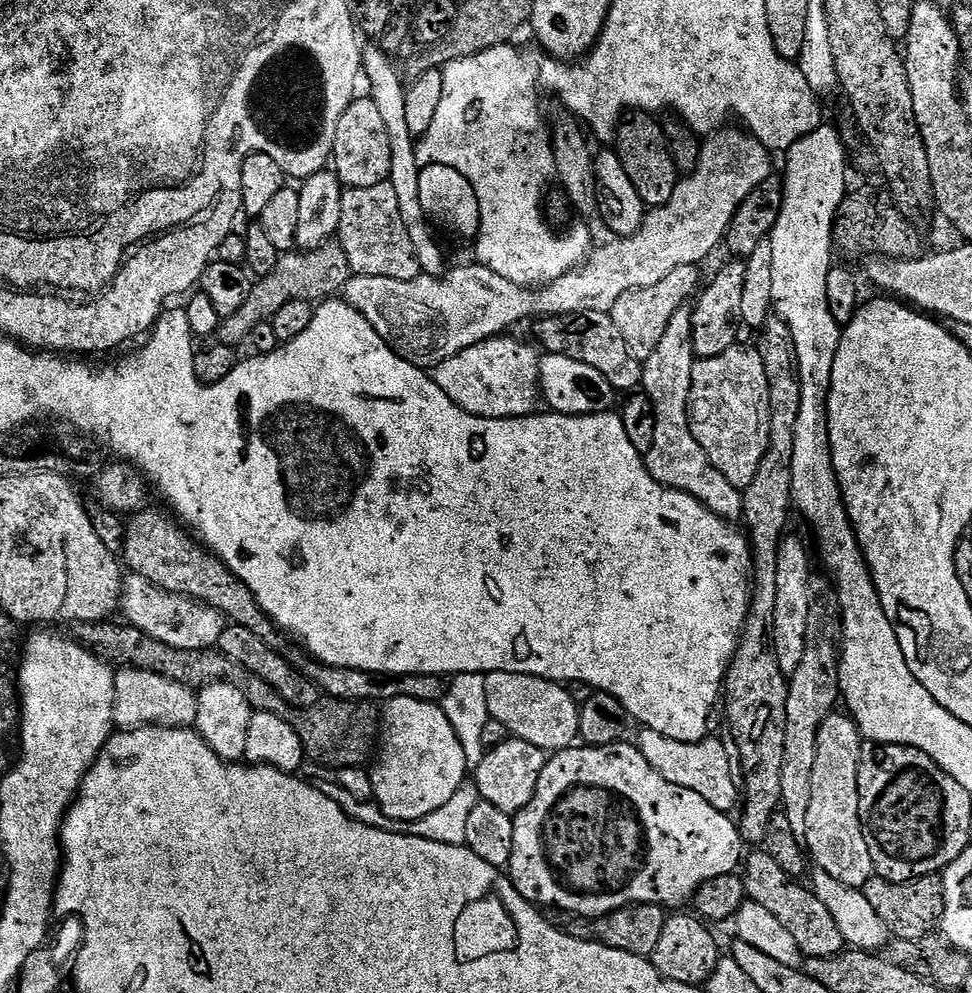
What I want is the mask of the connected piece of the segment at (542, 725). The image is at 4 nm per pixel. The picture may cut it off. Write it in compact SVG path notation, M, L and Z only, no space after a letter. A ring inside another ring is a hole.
M490 672L486 675L486 706L491 719L502 722L506 730L515 739L530 742L530 746L538 746L546 754L561 752L563 748L571 748L577 743L580 722L578 700L568 693L565 685L555 680L534 678L530 674L510 674L509 672Z

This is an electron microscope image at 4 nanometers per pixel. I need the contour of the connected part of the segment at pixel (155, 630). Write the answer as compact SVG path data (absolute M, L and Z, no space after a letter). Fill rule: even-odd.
M135 574L125 575L122 597L122 616L131 627L174 646L174 650L202 650L216 648L226 627L224 616L209 604L200 604L188 596L179 596L173 592L154 586L146 578Z

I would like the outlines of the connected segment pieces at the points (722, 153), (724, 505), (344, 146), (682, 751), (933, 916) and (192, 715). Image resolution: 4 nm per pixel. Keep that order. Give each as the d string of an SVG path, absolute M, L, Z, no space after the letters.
M739 127L731 128L721 130L701 143L696 169L677 183L674 194L670 194L670 202L666 202L661 208L651 209L645 215L642 226L633 236L612 238L609 239L609 244L604 244L601 248L600 245L593 247L588 259L580 267L573 272L567 272L547 286L524 288L510 278L502 278L502 274L494 274L494 270L482 263L471 262L465 268L453 267L443 276L422 274L413 280L378 278L378 274L353 274L346 282L343 299L354 310L358 310L358 314L362 314L362 318L366 318L366 322L370 322L374 330L378 330L380 337L403 360L410 362L415 368L425 370L435 369L436 365L446 362L446 358L454 358L454 354L481 344L483 340L507 333L527 316L561 316L571 312L611 313L614 302L618 302L622 294L646 286L658 286L658 282L662 282L662 278L668 277L673 270L678 270L678 266L703 265L703 260L719 244L721 247L725 243L728 227L738 206L754 189L762 186L766 178L774 175L773 153L770 149L751 132Z
M685 306L670 318L670 323L666 326L666 334L658 341L658 346L650 354L648 360L643 361L644 379L642 381L643 391L647 392L649 398L654 402L654 446L644 456L644 464L648 467L648 473L652 475L662 486L682 490L694 498L698 498L714 514L718 514L724 520L736 522L741 519L744 510L744 498L741 489L730 486L718 470L706 458L706 450L698 446L694 434L690 430L690 418L688 417L688 399L690 398L690 386L692 385L692 368L696 365L697 354L692 341L692 308Z
M370 96L355 97L338 122L332 166L340 183L348 188L366 189L387 183L390 174L390 136L382 114Z
M641 727L640 740L638 747L642 758L650 762L666 782L674 782L674 786L682 786L686 790L694 790L694 794L702 794L710 806L719 812L728 812L728 804L737 803L738 793L734 785L730 782L730 765L726 756L726 750L723 749L722 742L718 738L705 738L694 742L674 742L674 738L666 738L654 730Z
M872 875L862 889L866 902L874 906L874 914L882 918L889 933L897 940L913 940L933 935L944 918L944 881L939 875L919 876L901 884L891 884L886 878Z
M137 668L119 669L115 680L113 723L122 730L148 727L151 724L169 728L193 727L198 716L198 697L193 689L160 674Z

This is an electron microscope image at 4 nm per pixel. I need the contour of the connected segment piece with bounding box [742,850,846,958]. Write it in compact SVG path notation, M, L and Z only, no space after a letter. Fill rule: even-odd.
M752 850L747 853L746 859L742 864L742 877L744 889L747 892L747 899L751 903L762 906L786 926L786 930L794 937L794 942L804 951L808 958L830 958L838 956L845 951L846 945L842 934L838 930L838 922L834 922L830 910L826 910L824 905L815 894L811 887L800 885L799 879L788 876L770 854L763 850Z

